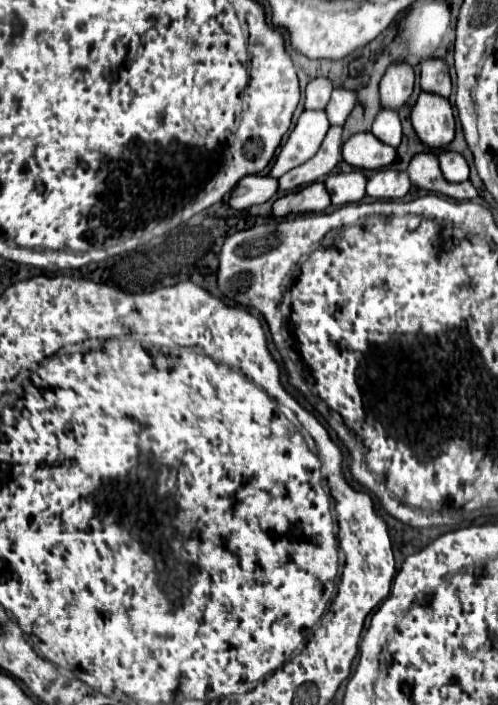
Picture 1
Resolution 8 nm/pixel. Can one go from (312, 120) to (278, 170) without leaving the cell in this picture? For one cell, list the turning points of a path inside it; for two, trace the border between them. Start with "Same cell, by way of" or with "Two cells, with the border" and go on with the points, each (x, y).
Same cell, by way of (282, 160)

